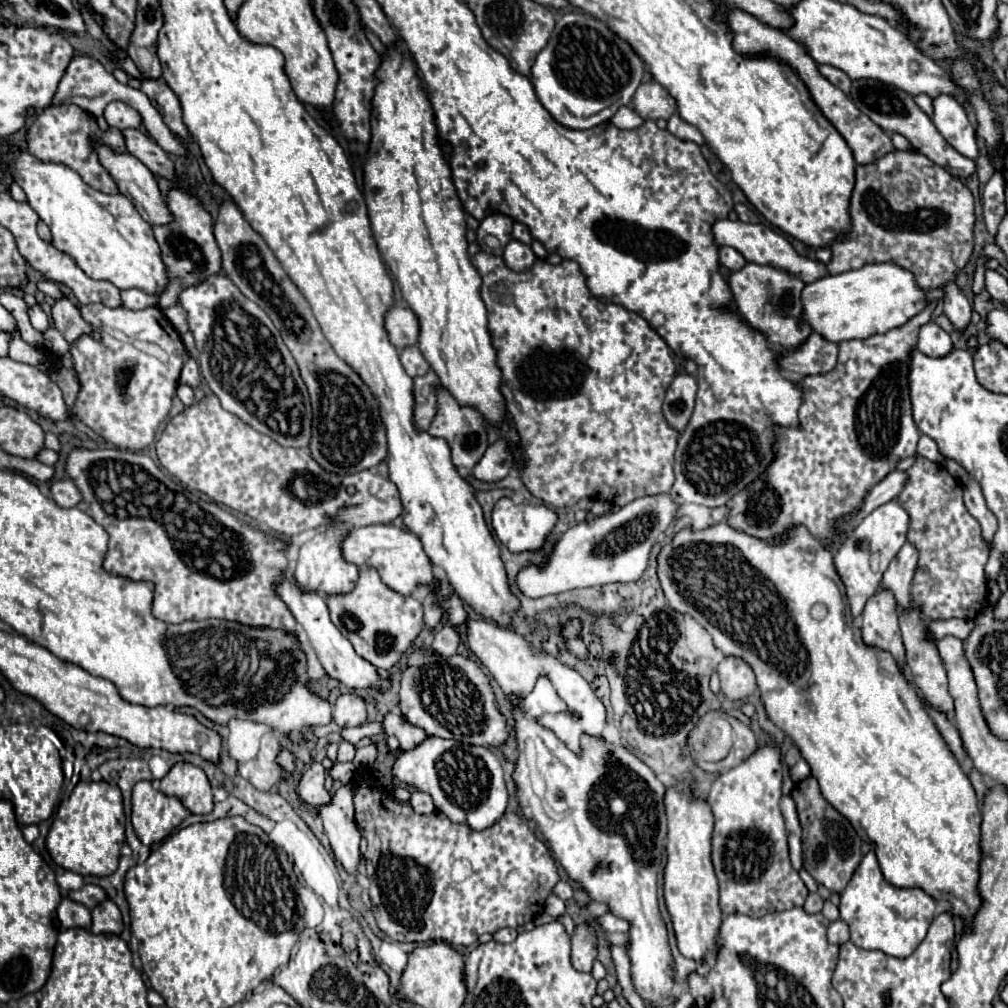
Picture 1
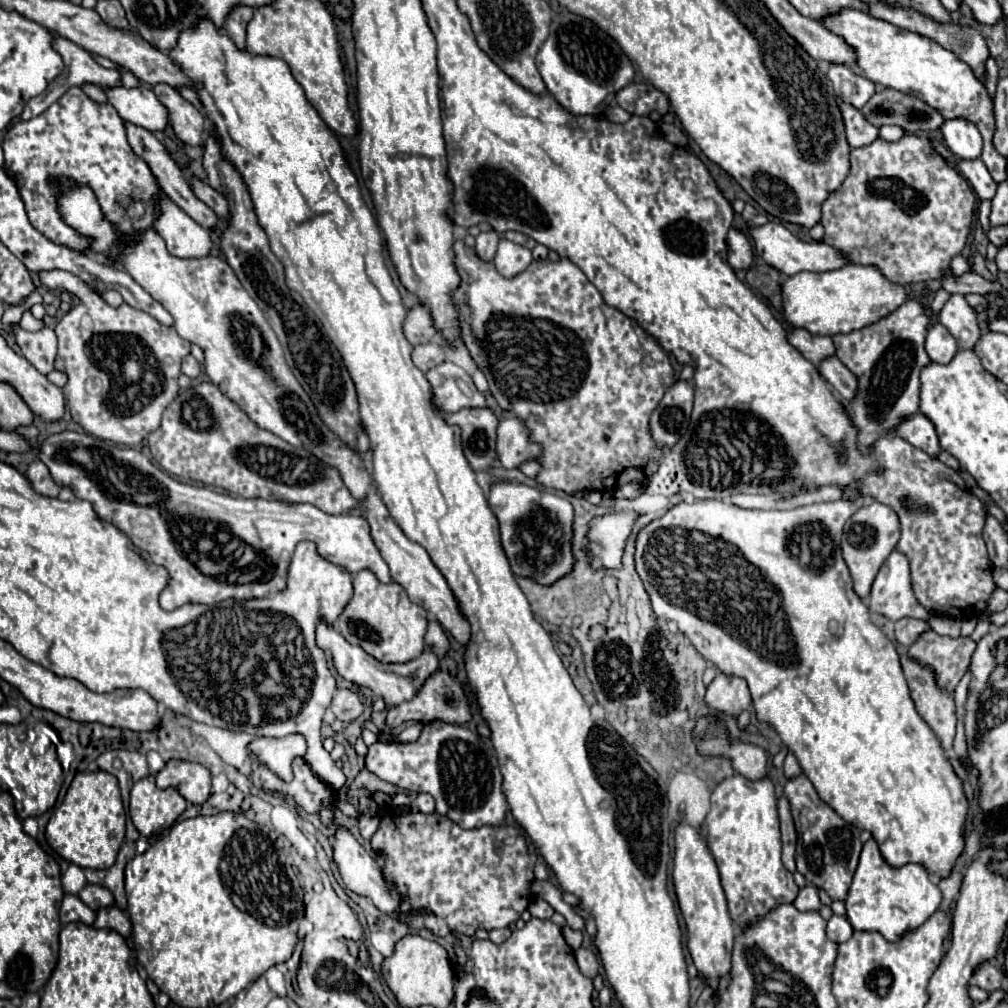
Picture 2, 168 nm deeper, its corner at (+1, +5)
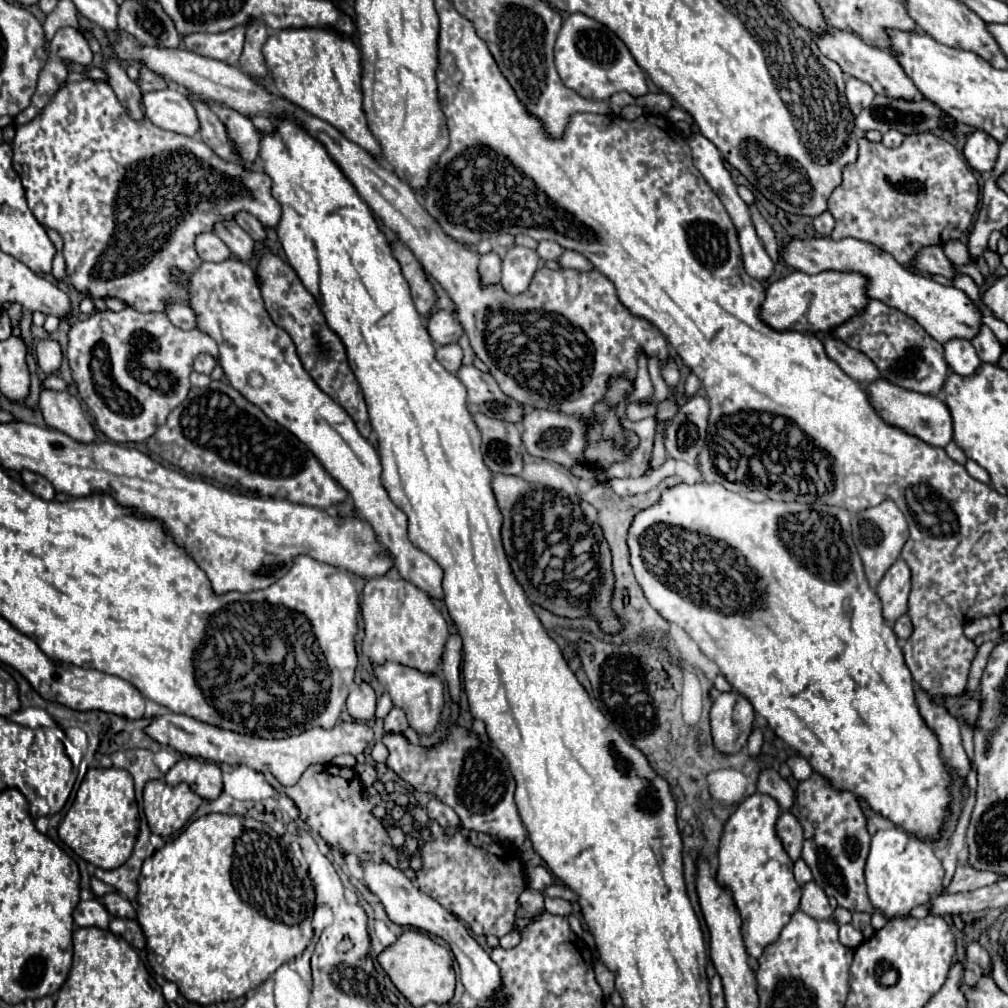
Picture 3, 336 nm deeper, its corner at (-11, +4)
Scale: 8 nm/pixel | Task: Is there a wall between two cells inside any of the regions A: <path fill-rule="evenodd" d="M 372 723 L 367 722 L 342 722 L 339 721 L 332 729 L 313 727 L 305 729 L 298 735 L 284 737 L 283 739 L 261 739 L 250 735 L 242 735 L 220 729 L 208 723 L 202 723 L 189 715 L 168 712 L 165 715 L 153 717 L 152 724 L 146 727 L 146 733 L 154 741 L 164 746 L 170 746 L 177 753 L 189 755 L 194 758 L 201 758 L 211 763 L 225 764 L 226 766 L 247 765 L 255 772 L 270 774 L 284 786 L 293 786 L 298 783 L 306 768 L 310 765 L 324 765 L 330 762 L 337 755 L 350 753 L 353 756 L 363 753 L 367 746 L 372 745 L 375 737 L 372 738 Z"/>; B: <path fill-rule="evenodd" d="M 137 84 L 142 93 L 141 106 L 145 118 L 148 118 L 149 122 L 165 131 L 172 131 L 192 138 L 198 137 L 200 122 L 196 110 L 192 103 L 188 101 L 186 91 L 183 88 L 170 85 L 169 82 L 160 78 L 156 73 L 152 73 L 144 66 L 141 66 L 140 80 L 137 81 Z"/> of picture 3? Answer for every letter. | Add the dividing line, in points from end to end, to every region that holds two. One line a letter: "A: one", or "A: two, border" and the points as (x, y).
A: one
B: two, border (169, 85), (145, 91), (142, 94)

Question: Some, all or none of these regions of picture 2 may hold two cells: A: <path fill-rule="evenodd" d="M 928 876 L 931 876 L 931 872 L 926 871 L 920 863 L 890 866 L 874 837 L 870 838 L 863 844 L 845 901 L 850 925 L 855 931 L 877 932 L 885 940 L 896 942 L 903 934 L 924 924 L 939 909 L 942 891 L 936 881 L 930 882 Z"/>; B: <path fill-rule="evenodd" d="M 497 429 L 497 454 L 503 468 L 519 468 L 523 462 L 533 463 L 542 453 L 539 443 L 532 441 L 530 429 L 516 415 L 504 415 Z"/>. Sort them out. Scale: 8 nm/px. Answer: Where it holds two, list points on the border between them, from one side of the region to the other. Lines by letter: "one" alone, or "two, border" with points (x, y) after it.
A: one
B: one

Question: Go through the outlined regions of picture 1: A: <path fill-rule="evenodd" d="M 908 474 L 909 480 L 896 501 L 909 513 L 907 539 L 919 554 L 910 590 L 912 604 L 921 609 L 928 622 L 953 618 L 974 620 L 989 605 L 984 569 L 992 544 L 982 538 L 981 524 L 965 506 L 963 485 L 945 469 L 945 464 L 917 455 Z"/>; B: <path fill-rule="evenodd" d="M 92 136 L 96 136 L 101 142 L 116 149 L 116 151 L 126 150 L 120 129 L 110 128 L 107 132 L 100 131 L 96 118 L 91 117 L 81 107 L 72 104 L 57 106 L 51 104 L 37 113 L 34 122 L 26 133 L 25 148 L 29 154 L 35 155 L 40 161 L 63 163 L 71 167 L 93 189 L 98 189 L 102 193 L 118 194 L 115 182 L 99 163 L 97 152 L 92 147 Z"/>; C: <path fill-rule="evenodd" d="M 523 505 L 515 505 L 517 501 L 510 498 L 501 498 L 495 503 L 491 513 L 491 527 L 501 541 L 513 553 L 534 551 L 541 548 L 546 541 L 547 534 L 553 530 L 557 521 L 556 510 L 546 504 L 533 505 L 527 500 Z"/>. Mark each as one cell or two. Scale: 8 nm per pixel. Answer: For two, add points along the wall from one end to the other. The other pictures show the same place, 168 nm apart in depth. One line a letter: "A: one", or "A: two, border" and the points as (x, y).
A: one
B: one
C: one

